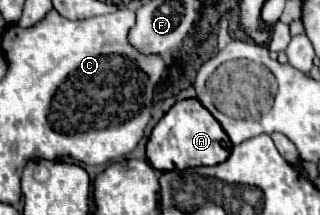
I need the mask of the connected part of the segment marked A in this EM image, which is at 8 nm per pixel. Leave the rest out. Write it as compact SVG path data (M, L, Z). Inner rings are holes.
M186 98L176 102L154 126L150 140L146 144L146 156L150 164L164 172L164 170L186 170L194 166L214 166L224 162L230 156L232 142L214 120L214 116L196 100L196 98Z

